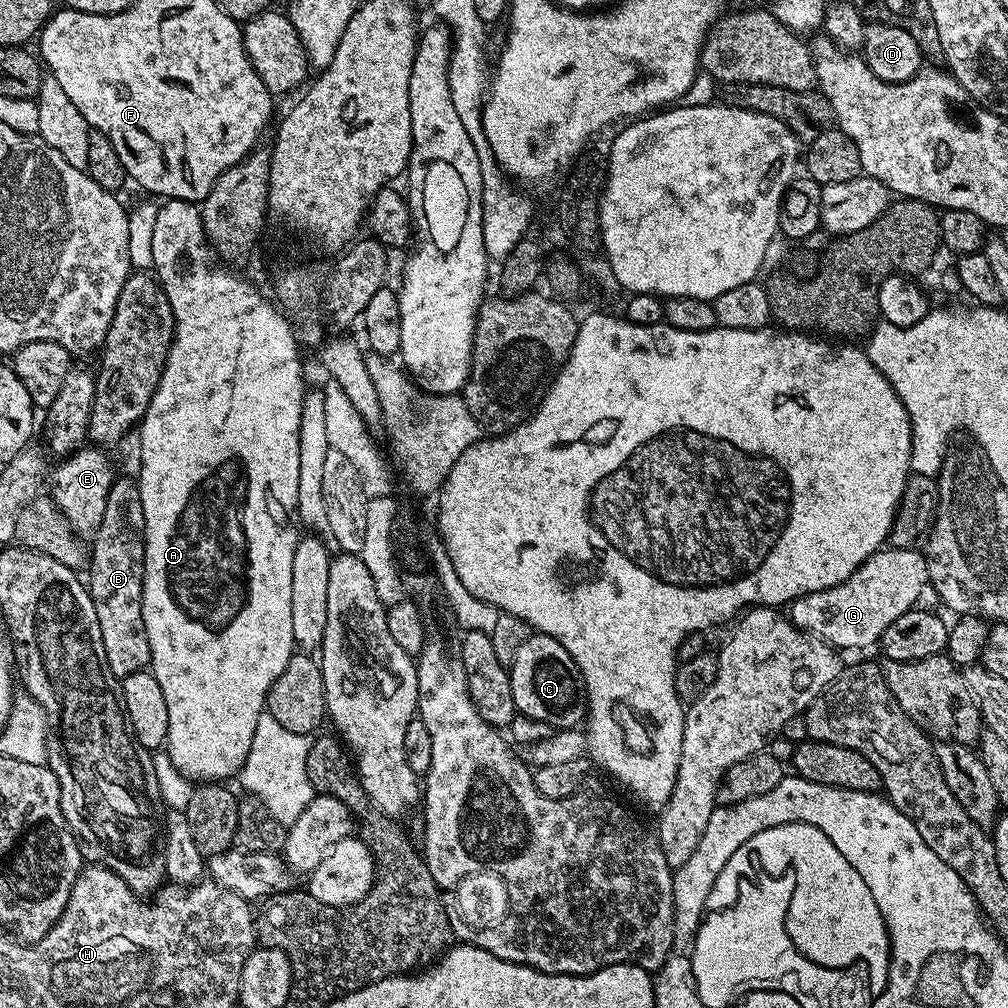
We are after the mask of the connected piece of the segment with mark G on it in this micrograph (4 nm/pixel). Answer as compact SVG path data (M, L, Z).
M885 546L880 551L874 553L854 574L838 586L811 592L805 596L799 596L790 605L790 619L795 628L808 633L809 636L823 640L826 644L831 644L837 650L844 648L868 648L879 645L880 636L894 622L894 618L902 618L910 609L917 607L920 595L924 588L929 587L928 579L928 557L923 551L916 548L894 548Z

